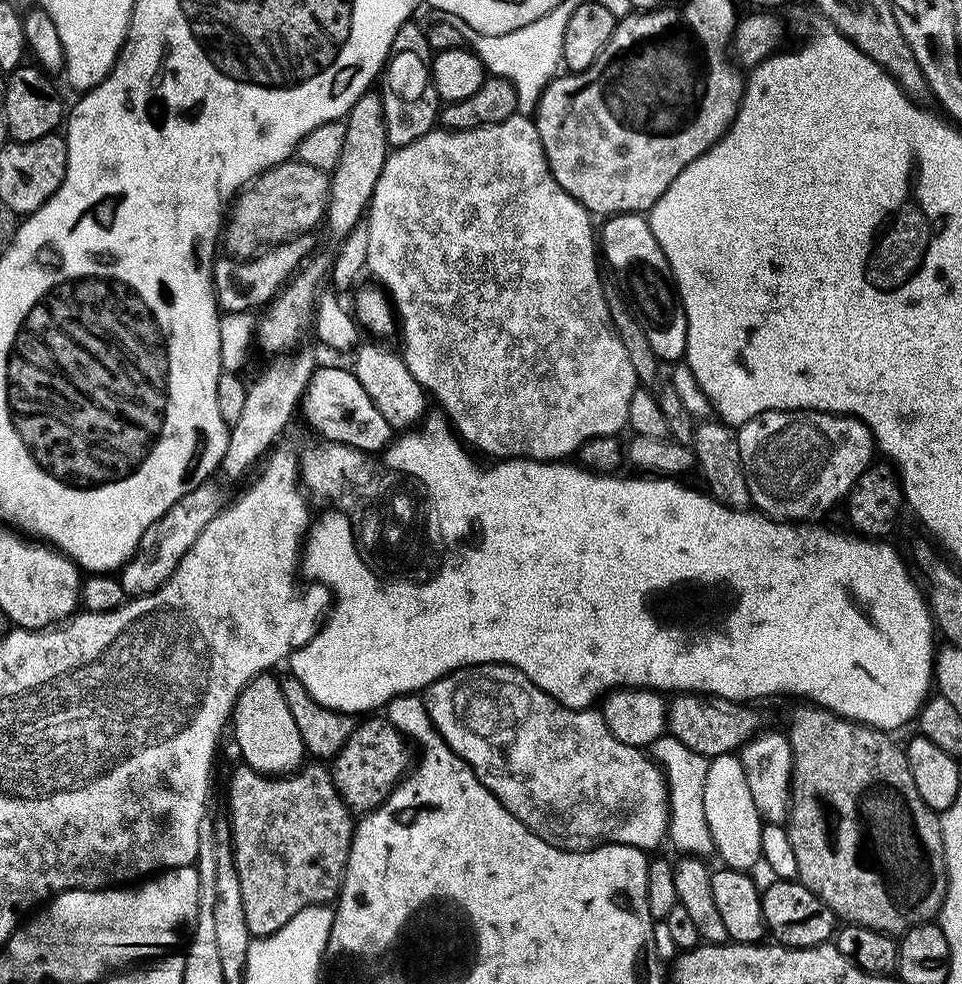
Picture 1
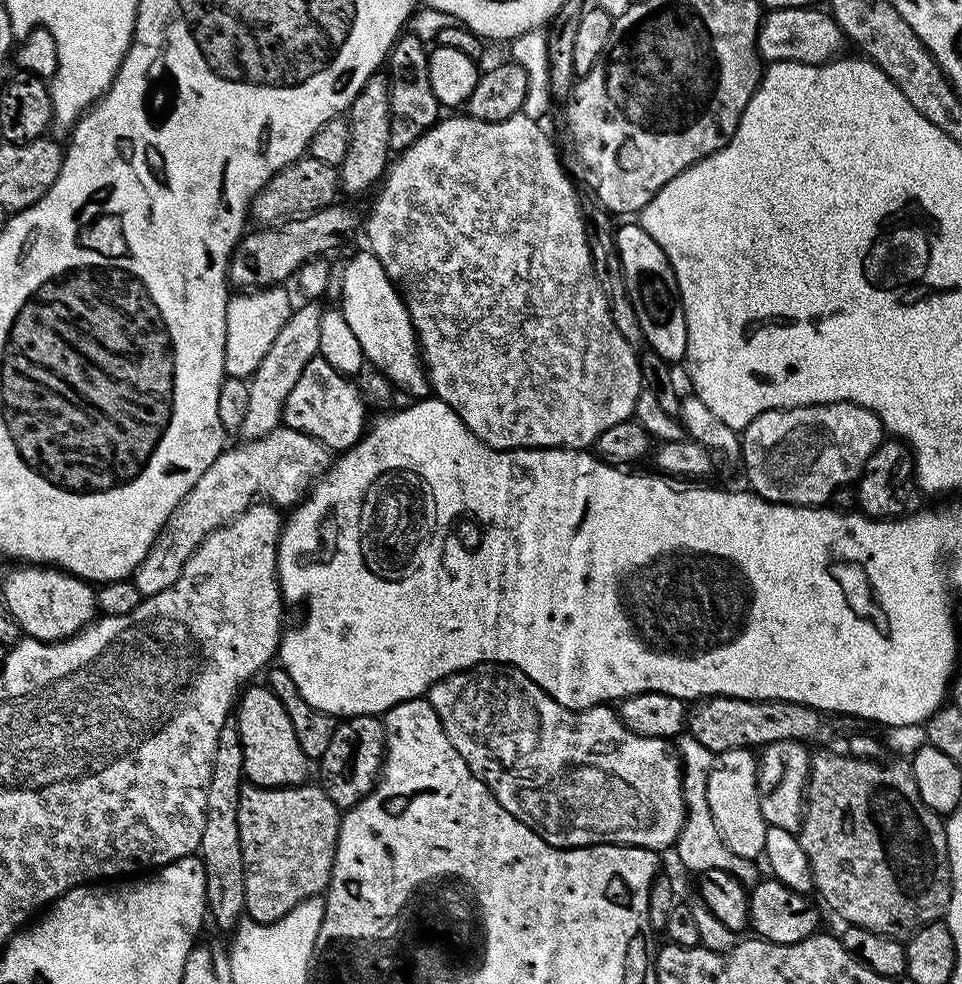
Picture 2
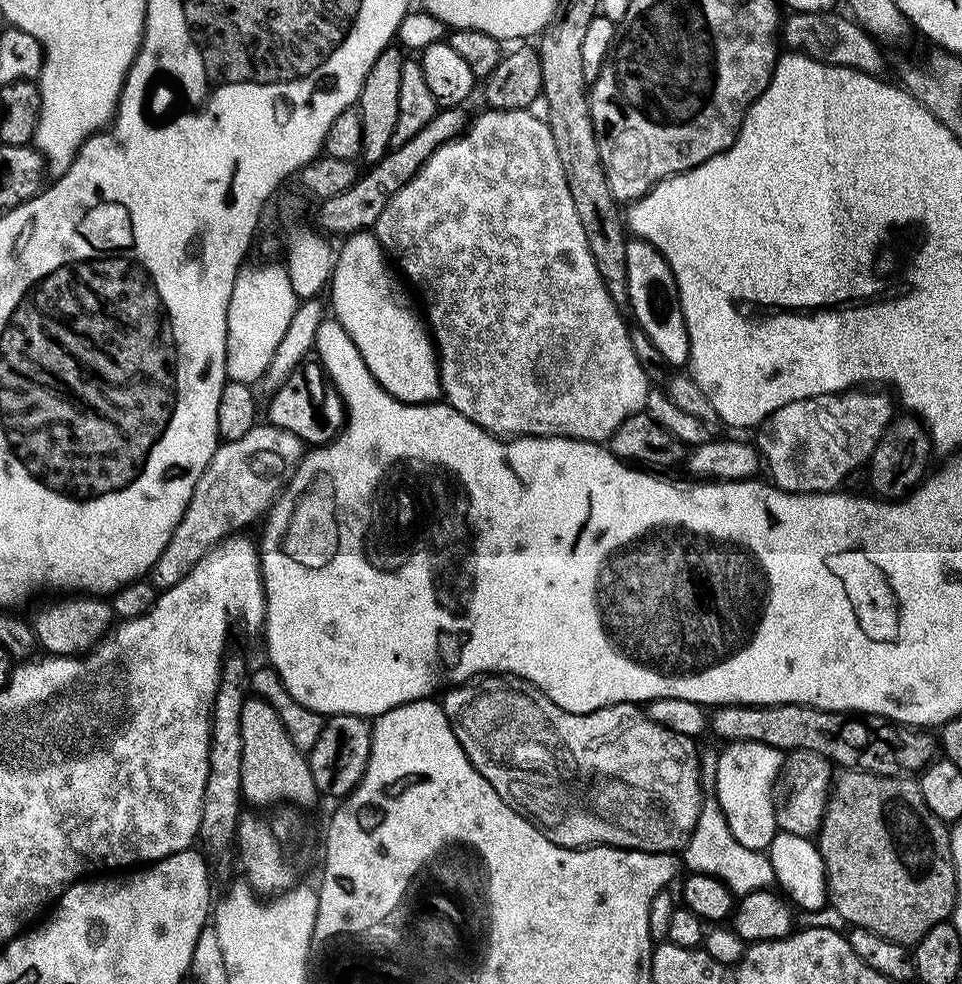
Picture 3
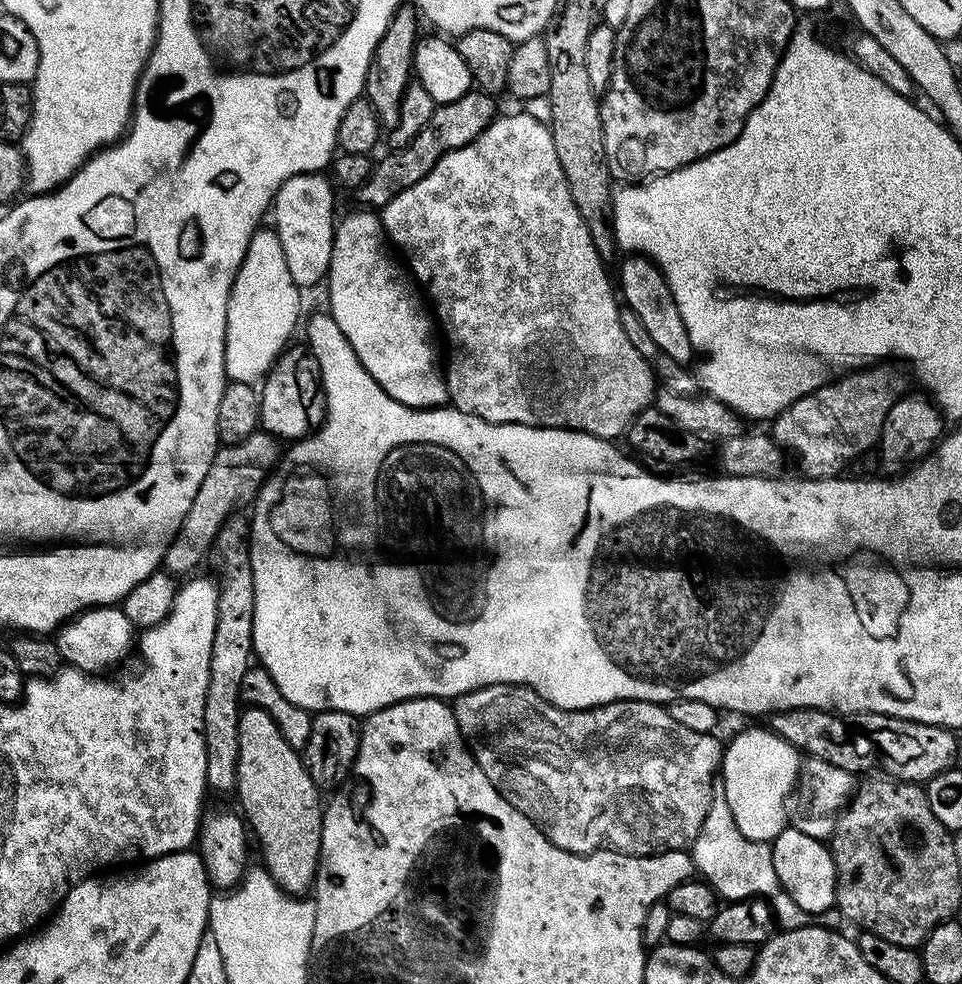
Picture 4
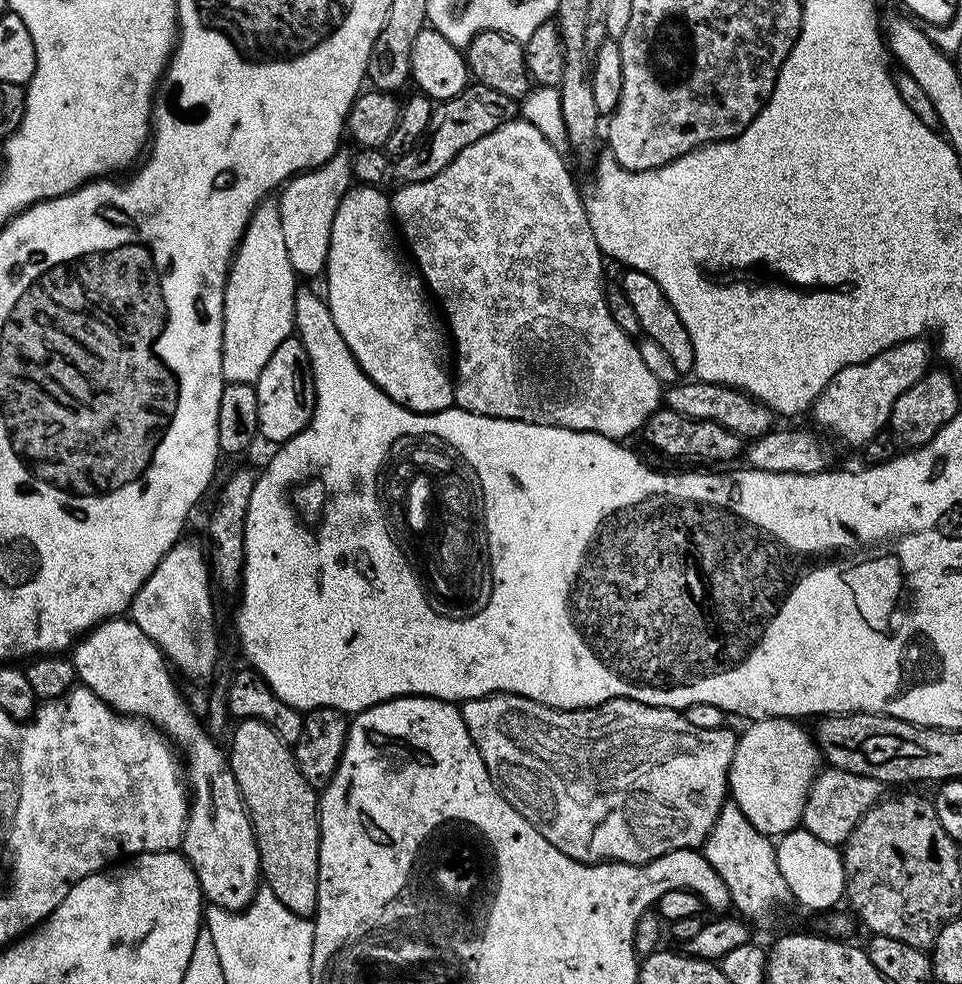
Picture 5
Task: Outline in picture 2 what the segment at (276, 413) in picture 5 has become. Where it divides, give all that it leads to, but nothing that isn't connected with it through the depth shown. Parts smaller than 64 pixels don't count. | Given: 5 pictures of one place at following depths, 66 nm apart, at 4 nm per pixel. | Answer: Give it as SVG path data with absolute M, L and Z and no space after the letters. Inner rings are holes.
M317 354L306 363L305 369L286 397L283 427L293 428L322 442L333 453L348 451L364 435L366 421L369 419L368 412L364 409L365 397L362 392L360 397L359 390L352 383L349 377L334 370L330 362L326 362L323 356Z

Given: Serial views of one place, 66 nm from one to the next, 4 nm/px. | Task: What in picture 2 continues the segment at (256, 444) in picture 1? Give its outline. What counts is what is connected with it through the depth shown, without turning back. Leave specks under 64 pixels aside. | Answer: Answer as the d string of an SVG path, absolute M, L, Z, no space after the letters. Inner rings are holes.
M309 299L302 304L301 307L295 307L288 316L278 337L249 379L249 409L246 410L245 421L239 431L244 440L264 437L281 425L286 397L290 394L291 387L297 382L306 363L320 351L321 322L325 311L323 303L319 299Z

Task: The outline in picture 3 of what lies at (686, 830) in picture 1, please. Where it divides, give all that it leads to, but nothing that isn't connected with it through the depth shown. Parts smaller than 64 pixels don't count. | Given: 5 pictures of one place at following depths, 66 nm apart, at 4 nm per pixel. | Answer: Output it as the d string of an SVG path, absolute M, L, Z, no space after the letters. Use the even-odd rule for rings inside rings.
M706 748L701 751L700 785L704 798L700 804L698 822L682 850L682 862L691 872L706 873L719 878L739 898L760 888L769 889L775 883L775 878L767 853L740 844L727 824L715 792L718 755L717 749Z

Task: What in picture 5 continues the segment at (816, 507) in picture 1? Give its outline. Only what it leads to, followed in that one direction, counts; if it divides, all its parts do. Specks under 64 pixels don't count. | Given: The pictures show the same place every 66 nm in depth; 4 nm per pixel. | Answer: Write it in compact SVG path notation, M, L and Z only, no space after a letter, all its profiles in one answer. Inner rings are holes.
M924 338L907 340L874 354L874 358L866 362L838 370L811 406L810 416L816 419L815 427L825 428L844 444L863 446L872 442L879 432L888 428L894 402L933 367L934 348L926 341Z

